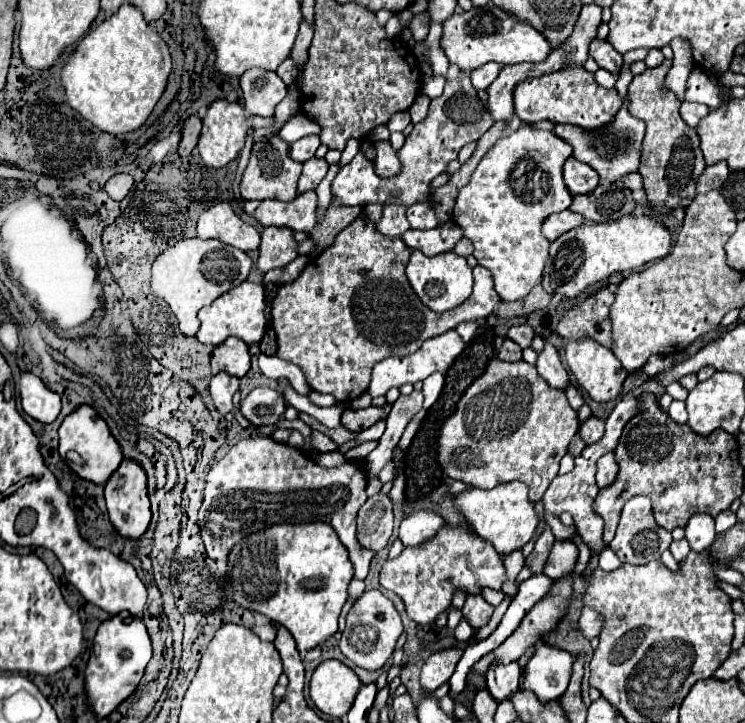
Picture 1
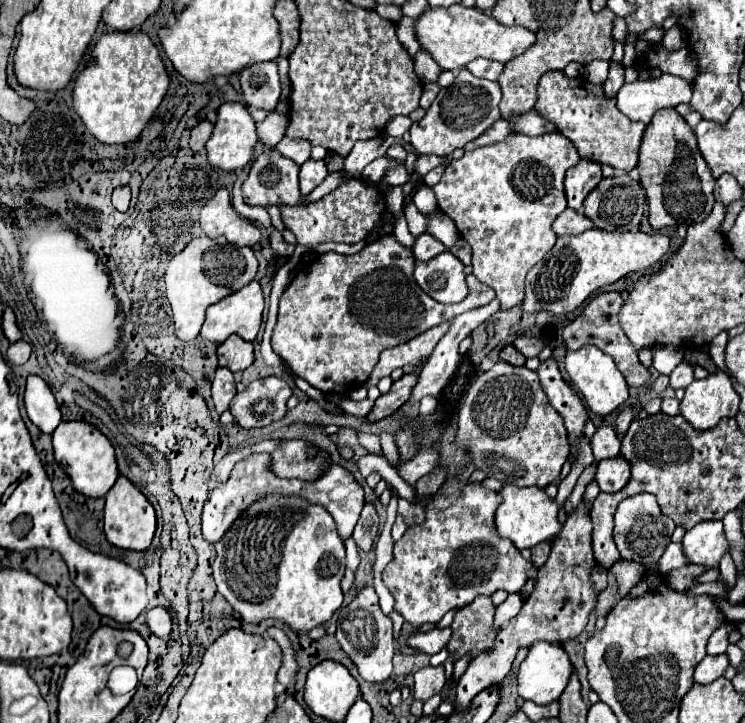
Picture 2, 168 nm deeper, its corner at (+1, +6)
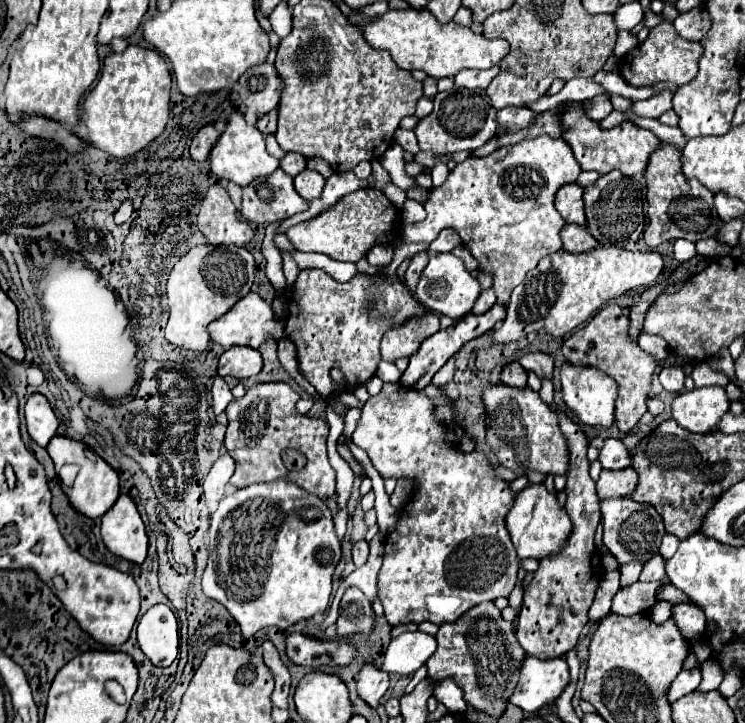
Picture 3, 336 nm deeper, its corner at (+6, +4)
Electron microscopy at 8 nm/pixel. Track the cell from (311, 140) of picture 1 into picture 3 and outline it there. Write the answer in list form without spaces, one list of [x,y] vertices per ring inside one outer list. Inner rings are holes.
[[[286,153],[280,159],[280,167],[288,173],[288,175],[298,175],[302,169],[306,169],[306,157],[302,153]]]

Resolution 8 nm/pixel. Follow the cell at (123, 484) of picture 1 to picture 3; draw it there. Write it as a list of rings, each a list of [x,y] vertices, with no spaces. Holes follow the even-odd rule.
[[[120,495],[102,515],[102,541],[114,555],[132,563],[144,563],[148,535],[130,495]]]

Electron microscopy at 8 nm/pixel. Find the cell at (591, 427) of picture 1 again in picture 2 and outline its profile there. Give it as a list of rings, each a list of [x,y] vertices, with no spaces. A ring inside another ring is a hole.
[[[599,427],[591,439],[595,459],[609,459],[621,457],[621,439],[611,427]]]

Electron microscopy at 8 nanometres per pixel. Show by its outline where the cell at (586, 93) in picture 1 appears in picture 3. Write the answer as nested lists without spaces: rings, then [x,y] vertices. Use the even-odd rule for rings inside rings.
[[[564,103],[564,109],[560,109],[560,125],[562,125],[562,139],[572,147],[576,161],[580,163],[582,171],[598,171],[598,173],[610,173],[614,169],[622,171],[624,175],[634,175],[646,169],[650,153],[660,145],[660,139],[642,127],[638,127],[632,121],[624,121],[624,127],[612,127],[602,129],[600,121],[590,119],[580,103]]]

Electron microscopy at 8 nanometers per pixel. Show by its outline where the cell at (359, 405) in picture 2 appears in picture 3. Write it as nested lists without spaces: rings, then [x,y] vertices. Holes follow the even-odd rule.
[[[384,383],[380,395],[370,397],[370,399],[364,403],[362,415],[360,415],[358,425],[356,425],[354,433],[352,433],[354,445],[366,449],[368,457],[372,459],[372,465],[376,467],[376,471],[378,471],[382,477],[396,477],[396,479],[398,479],[398,477],[410,477],[410,479],[414,479],[414,483],[416,483],[414,497],[402,507],[402,515],[400,515],[398,527],[384,539],[384,563],[382,563],[382,569],[380,569],[380,573],[378,573],[378,597],[380,597],[380,601],[382,601],[382,605],[384,605],[384,617],[388,619],[390,625],[422,623],[422,621],[432,621],[432,623],[436,623],[436,625],[442,625],[442,623],[446,623],[446,621],[456,621],[456,619],[458,619],[460,615],[464,615],[470,607],[478,605],[478,603],[484,603],[484,601],[480,601],[480,557],[486,555],[486,553],[482,553],[482,547],[484,547],[484,545],[494,545],[494,549],[492,549],[492,553],[490,553],[490,555],[494,555],[494,563],[490,563],[490,565],[494,565],[494,567],[488,567],[488,569],[482,567],[482,571],[494,571],[494,575],[486,575],[486,577],[482,575],[482,591],[484,591],[484,583],[494,581],[494,595],[506,595],[506,597],[508,597],[510,591],[512,591],[512,587],[514,587],[514,583],[516,583],[516,573],[518,573],[518,557],[516,557],[514,545],[512,545],[512,541],[510,541],[510,537],[508,537],[508,531],[504,529],[504,517],[506,517],[508,509],[512,507],[514,493],[508,489],[508,483],[506,483],[506,481],[502,481],[502,479],[498,479],[498,477],[492,475],[492,467],[488,465],[488,459],[486,459],[482,453],[460,453],[460,451],[456,451],[456,445],[444,443],[444,439],[442,439],[444,425],[434,419],[434,413],[432,413],[432,411],[434,411],[434,403],[432,403],[422,391],[416,393],[414,389],[402,389],[398,383],[396,383],[396,385]]]

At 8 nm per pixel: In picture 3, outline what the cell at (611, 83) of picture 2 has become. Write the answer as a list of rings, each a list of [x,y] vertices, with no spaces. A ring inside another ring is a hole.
[[[604,93],[604,95],[598,95],[598,97],[586,99],[586,101],[582,103],[582,107],[584,107],[584,111],[586,111],[588,117],[592,117],[592,119],[596,119],[596,121],[602,121],[604,117],[610,115],[610,111],[612,111],[612,101],[610,101],[610,95]]]

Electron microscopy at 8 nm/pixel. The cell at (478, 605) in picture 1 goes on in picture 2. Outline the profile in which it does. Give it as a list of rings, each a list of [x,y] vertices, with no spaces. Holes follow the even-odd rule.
[[[477,597],[471,605],[459,609],[451,623],[451,639],[447,643],[449,655],[457,661],[463,655],[475,659],[481,653],[489,653],[495,645],[497,629],[493,627],[495,605],[491,597]]]

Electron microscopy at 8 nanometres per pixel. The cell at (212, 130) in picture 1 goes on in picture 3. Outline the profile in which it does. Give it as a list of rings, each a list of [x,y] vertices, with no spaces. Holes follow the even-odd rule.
[[[234,111],[234,113],[228,117],[226,129],[224,129],[224,133],[218,137],[216,145],[212,147],[210,157],[208,157],[208,163],[210,163],[212,173],[214,173],[216,177],[234,181],[234,183],[238,183],[240,187],[246,187],[254,177],[270,175],[272,171],[278,169],[278,159],[272,157],[272,155],[266,151],[264,135],[262,135],[254,125],[248,125],[246,119],[242,117],[242,113],[238,113],[238,111]]]

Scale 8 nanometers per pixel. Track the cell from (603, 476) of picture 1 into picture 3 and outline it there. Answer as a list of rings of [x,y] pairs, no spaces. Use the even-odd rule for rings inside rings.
[[[630,467],[620,469],[620,471],[602,469],[596,487],[598,487],[598,497],[600,499],[626,497],[636,487],[636,471],[632,471]]]

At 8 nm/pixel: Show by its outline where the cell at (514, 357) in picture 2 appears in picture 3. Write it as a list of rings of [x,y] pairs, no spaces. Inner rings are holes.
[[[512,361],[508,365],[504,365],[500,379],[506,385],[514,385],[514,387],[526,387],[526,371],[518,361]]]

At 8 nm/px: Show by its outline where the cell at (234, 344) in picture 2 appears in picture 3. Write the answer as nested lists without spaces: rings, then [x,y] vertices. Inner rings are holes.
[[[234,345],[226,349],[218,361],[218,375],[226,377],[232,375],[236,379],[246,379],[256,375],[262,369],[262,357],[252,347]]]

